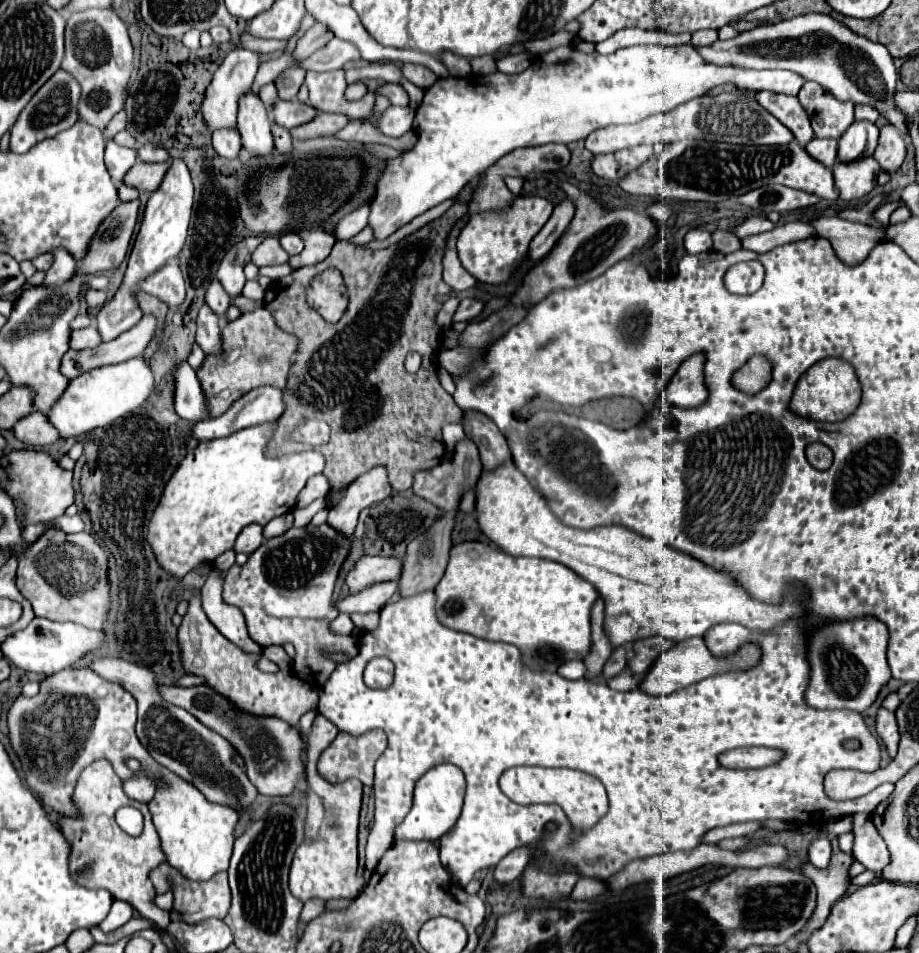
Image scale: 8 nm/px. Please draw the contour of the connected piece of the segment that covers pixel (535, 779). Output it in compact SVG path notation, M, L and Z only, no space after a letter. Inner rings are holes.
M510 767L500 777L500 789L512 801L530 805L530 803L558 803L572 825L578 831L588 829L594 825L606 811L608 811L608 797L604 785L586 773L572 771L572 769L544 769L544 767Z

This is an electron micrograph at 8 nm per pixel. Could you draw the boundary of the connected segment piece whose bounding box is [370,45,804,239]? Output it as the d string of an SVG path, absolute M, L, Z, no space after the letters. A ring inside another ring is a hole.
M636 45L636 47L626 47L626 49L618 49L616 53L612 55L600 55L600 53L580 53L576 51L574 47L556 47L548 53L540 57L536 57L538 61L532 61L532 65L518 73L518 75L506 75L506 73L492 73L492 75L468 75L468 77L448 77L448 79L438 79L436 85L432 85L426 95L424 95L424 101L422 105L418 107L416 111L416 117L414 117L414 133L418 135L418 143L414 145L412 151L400 155L398 159L390 159L386 161L386 169L382 171L380 179L378 179L378 189L376 189L376 197L374 201L370 203L372 207L372 213L370 213L370 225L374 227L374 235L376 239L386 239L388 235L392 235L398 227L402 227L404 223L412 221L416 215L436 207L438 203L446 201L446 199L452 199L460 193L460 189L464 185L468 185L474 177L480 177L486 169L490 169L500 157L504 157L506 153L514 151L514 149L520 149L520 147L532 147L532 145L544 145L544 143L572 143L572 141L580 141L580 139L586 139L588 133L600 129L600 127L608 127L608 125L620 125L620 123L636 123L644 117L650 117L650 115L656 115L656 113L666 113L666 111L672 111L674 107L678 107L680 103L686 103L694 97L700 97L704 95L708 89L720 85L720 83L736 83L738 87L742 89L750 89L750 91L774 91L774 93L786 93L786 95L798 95L800 87L804 85L804 79L792 71L748 71L748 69L738 69L738 67L720 67L720 65L714 65L714 63L704 63L704 59L700 57L700 53L692 47L692 45L680 45L680 47L662 47L662 45Z

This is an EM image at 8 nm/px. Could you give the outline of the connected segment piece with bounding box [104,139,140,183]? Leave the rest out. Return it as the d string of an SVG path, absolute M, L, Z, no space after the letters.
M110 139L106 143L104 161L106 161L106 167L108 167L114 183L118 183L118 181L124 179L128 169L140 161L138 159L138 147L122 147L122 145L118 145L116 141Z

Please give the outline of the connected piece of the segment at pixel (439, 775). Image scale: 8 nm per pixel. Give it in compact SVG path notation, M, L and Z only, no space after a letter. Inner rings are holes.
M436 765L420 777L414 787L414 805L404 821L394 829L395 840L438 841L460 817L464 802L464 773L456 765Z

